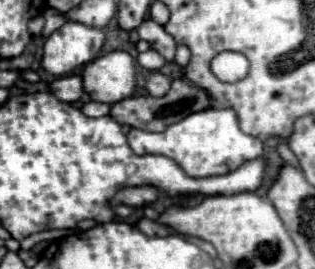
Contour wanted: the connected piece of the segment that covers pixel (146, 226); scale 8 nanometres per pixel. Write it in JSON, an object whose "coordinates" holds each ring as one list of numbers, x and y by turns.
{"coordinates":[[141,218,137,226,139,226,141,232,151,234,151,236,167,236,169,234,169,228,165,224,159,224,159,222,153,222,153,220,147,220,147,218]]}

